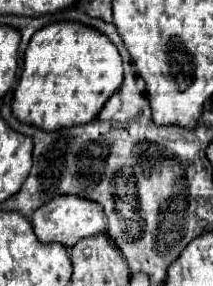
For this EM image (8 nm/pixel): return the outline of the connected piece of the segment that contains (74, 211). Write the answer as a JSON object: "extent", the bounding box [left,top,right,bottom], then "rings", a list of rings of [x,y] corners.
{"extent":[32,195,106,247],"rings":[[[70,195],[54,197],[46,205],[42,205],[42,209],[36,209],[36,213],[32,217],[32,225],[34,225],[34,233],[40,241],[44,241],[44,243],[54,241],[54,243],[62,243],[66,247],[76,245],[76,241],[80,241],[84,237],[106,233],[104,209],[96,201],[86,201],[84,197],[70,197]]]}

